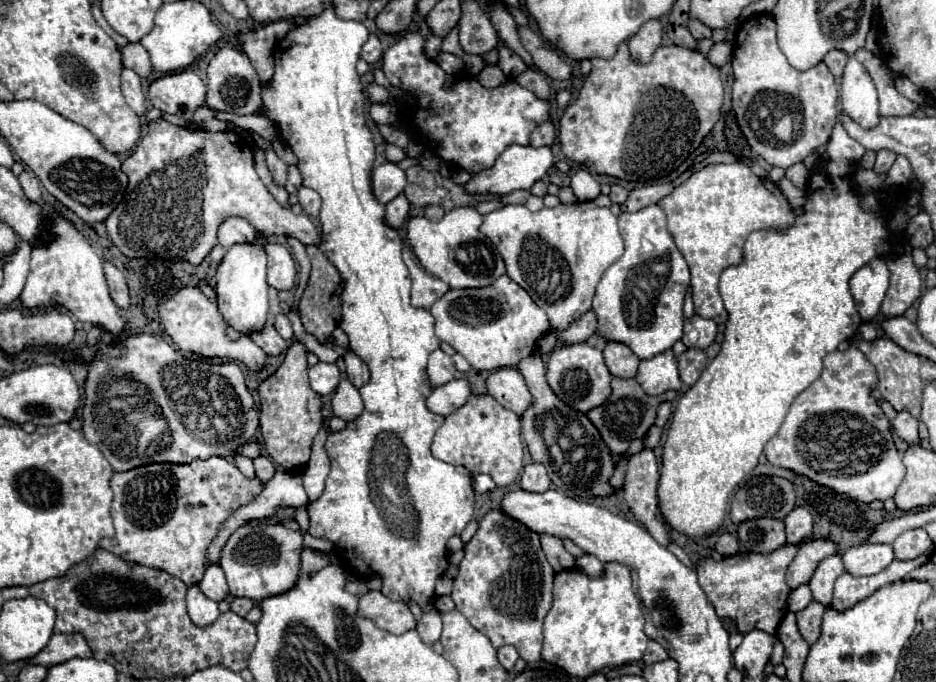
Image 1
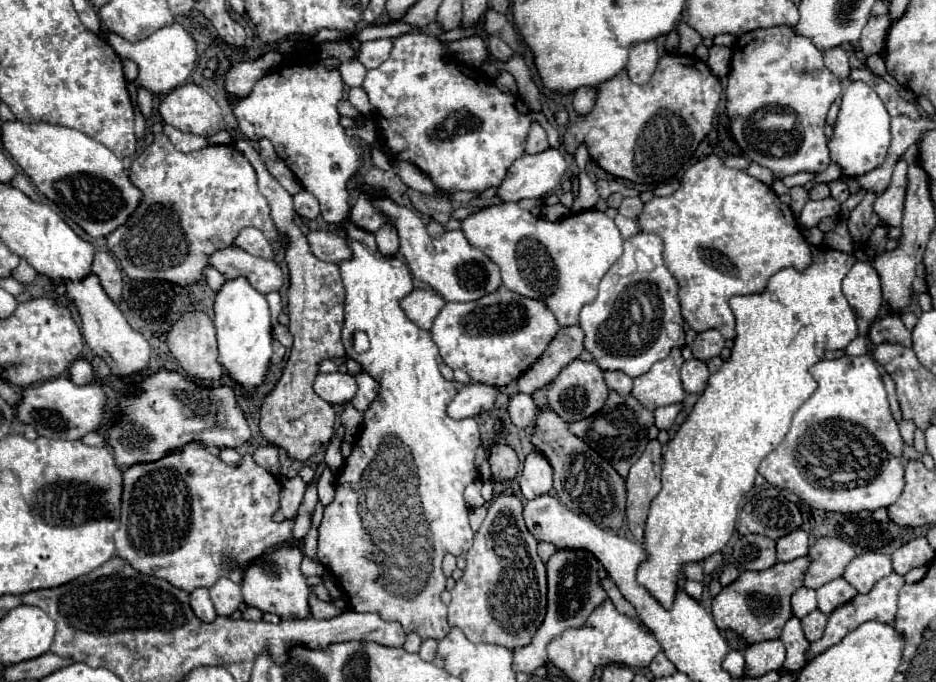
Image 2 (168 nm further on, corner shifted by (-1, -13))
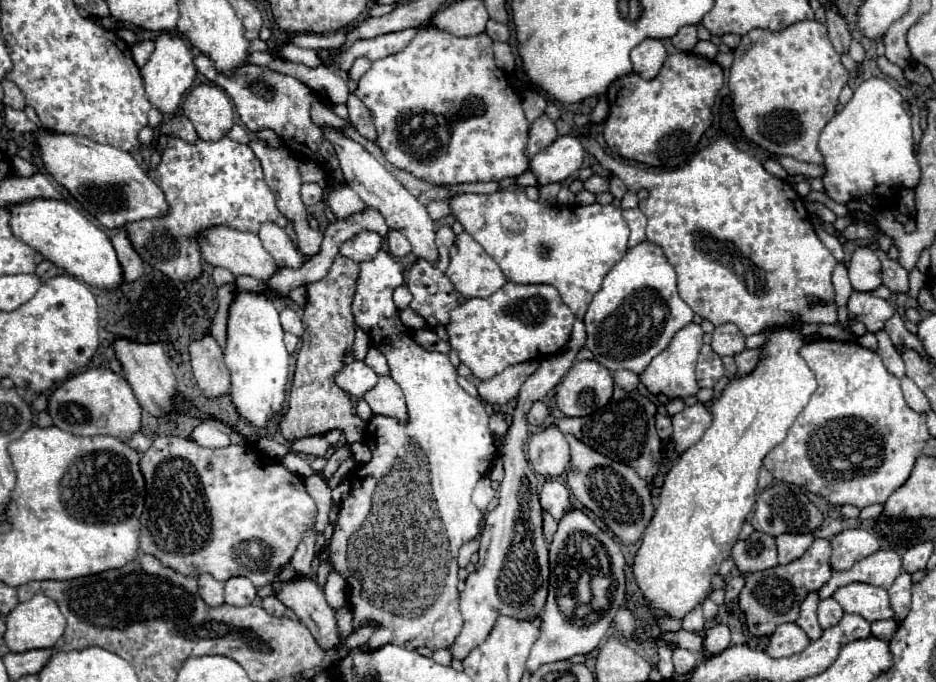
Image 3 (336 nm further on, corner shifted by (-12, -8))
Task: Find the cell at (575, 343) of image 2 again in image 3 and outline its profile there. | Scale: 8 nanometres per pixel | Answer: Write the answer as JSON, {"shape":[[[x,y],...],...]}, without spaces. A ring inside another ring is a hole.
{"shape":[[[580,319],[574,321],[572,341],[566,349],[556,353],[554,357],[548,357],[540,363],[538,371],[526,379],[526,383],[520,387],[516,409],[512,411],[512,423],[502,435],[498,455],[504,461],[504,479],[500,483],[500,503],[498,507],[486,515],[486,529],[480,541],[480,561],[476,563],[476,571],[468,575],[466,589],[460,593],[460,611],[464,615],[464,629],[456,637],[454,645],[450,647],[450,653],[454,659],[462,661],[476,645],[480,645],[490,629],[494,627],[496,615],[512,615],[518,619],[536,617],[542,613],[548,593],[548,547],[542,535],[542,513],[540,513],[540,501],[538,501],[538,489],[536,489],[536,473],[530,469],[524,443],[528,439],[528,423],[526,415],[532,403],[540,401],[550,393],[558,381],[566,375],[570,369],[576,353],[586,343],[586,331],[584,323]]]}

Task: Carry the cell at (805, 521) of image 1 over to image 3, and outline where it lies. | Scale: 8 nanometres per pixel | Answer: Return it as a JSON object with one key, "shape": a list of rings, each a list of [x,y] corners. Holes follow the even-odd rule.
{"shape":[[[784,533],[784,535],[776,537],[776,543],[778,543],[778,565],[788,565],[790,561],[802,557],[804,551],[812,545],[812,541],[814,541],[812,535]]]}

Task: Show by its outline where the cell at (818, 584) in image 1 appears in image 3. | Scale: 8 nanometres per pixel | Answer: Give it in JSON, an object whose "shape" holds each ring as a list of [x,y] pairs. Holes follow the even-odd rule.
{"shape":[[[850,583],[846,587],[840,587],[832,597],[842,605],[846,613],[862,615],[870,623],[880,619],[894,619],[888,591],[882,587],[866,583]]]}

